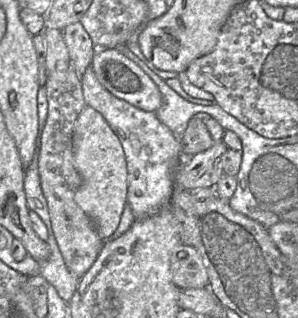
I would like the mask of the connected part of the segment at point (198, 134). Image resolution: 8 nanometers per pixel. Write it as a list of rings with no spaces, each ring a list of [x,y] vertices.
[[[197,113],[188,123],[183,133],[181,155],[185,158],[203,152],[222,140],[224,129],[210,115]]]

